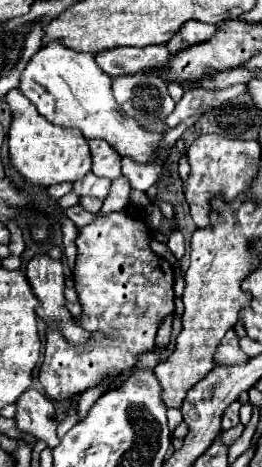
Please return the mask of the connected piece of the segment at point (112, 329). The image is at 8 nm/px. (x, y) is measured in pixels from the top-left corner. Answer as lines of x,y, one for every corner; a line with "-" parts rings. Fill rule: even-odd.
125,210
113,212
105,218
99,216
95,222
81,228
77,236
79,252
73,268
73,280
83,312
81,316
73,316
73,320
91,334
91,342
83,346
71,346
67,344
59,328
47,326
47,346
45,346
45,360
39,372
39,382
51,400
71,400
83,394
85,390
99,386
103,380
115,382
115,378
129,372
139,362
141,354
151,352
155,348
155,336
163,318
175,312
175,302
173,302
175,272
165,258
157,256
149,248
149,242
151,242
151,230
147,222
139,214
131,216

